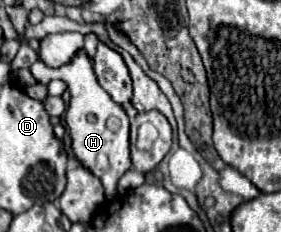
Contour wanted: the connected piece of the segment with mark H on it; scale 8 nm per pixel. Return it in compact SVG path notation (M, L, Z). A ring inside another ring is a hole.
M81 48L75 52L71 62L61 68L41 68L41 60L31 66L31 74L37 82L47 85L51 80L63 80L71 92L71 100L65 112L65 122L71 134L71 148L75 158L91 170L105 188L105 198L113 200L117 196L119 178L131 168L129 158L129 118L125 110L113 102L113 98L99 86L97 76L93 72L93 62L87 52Z

